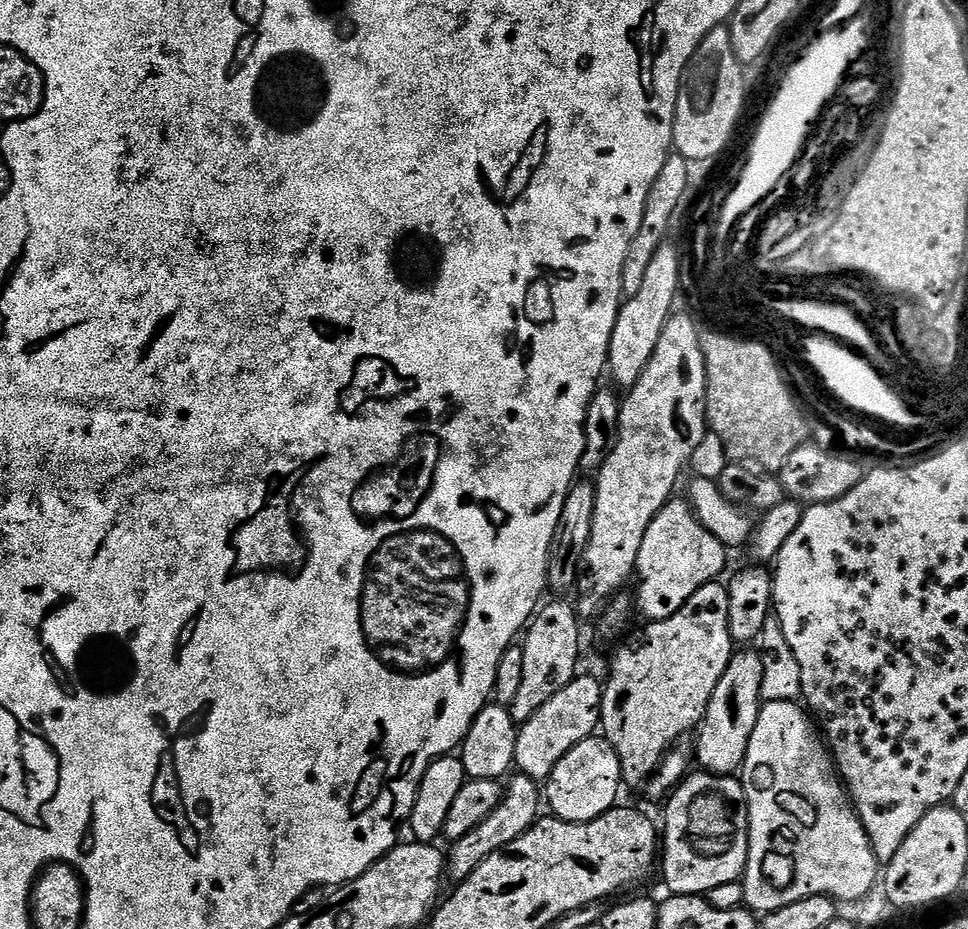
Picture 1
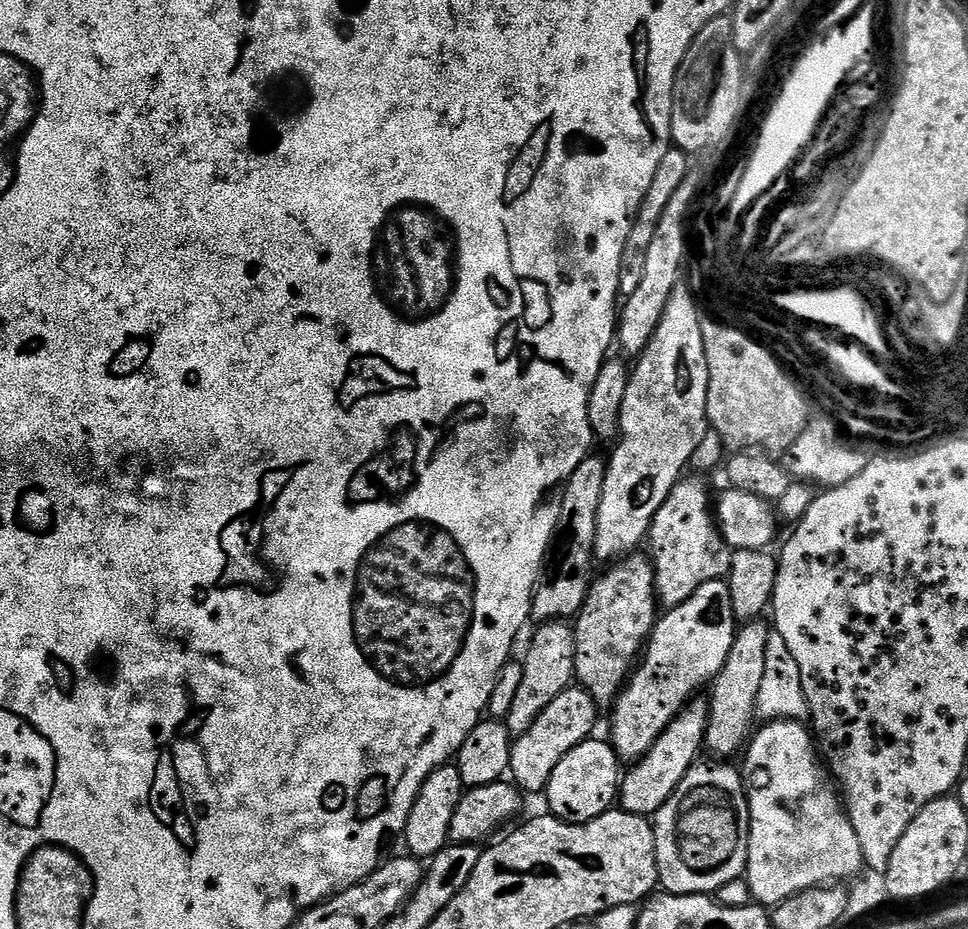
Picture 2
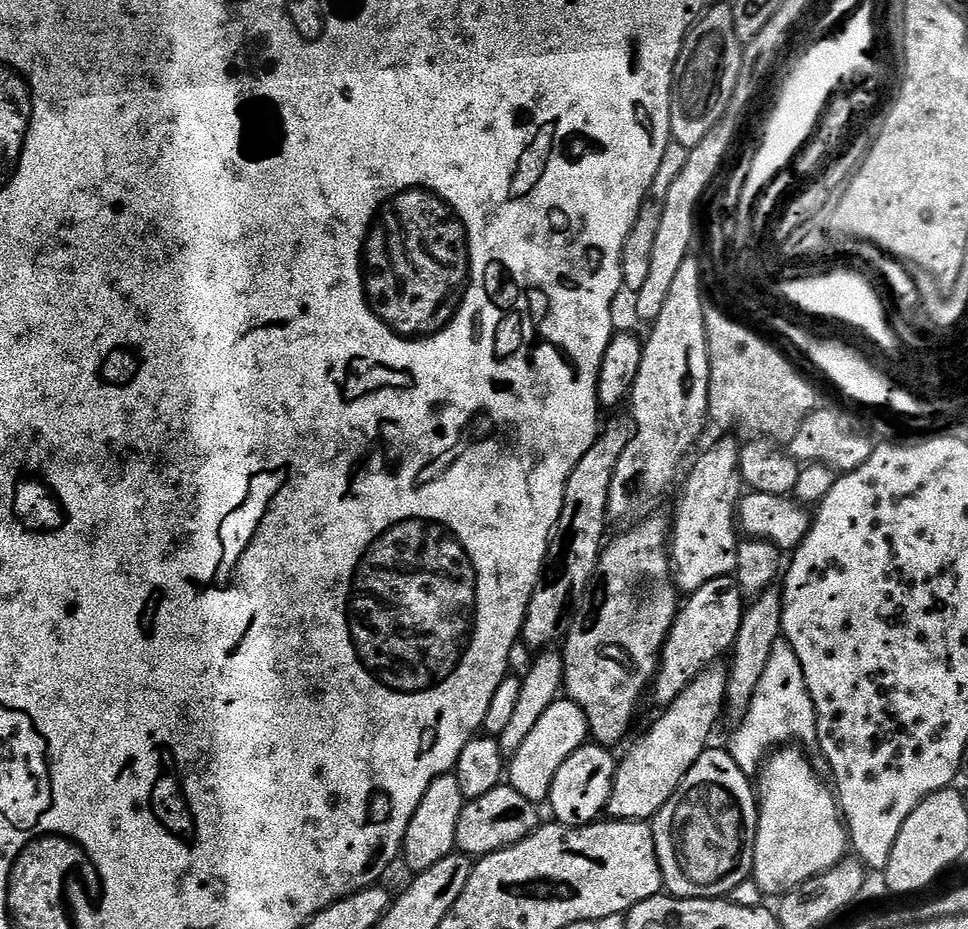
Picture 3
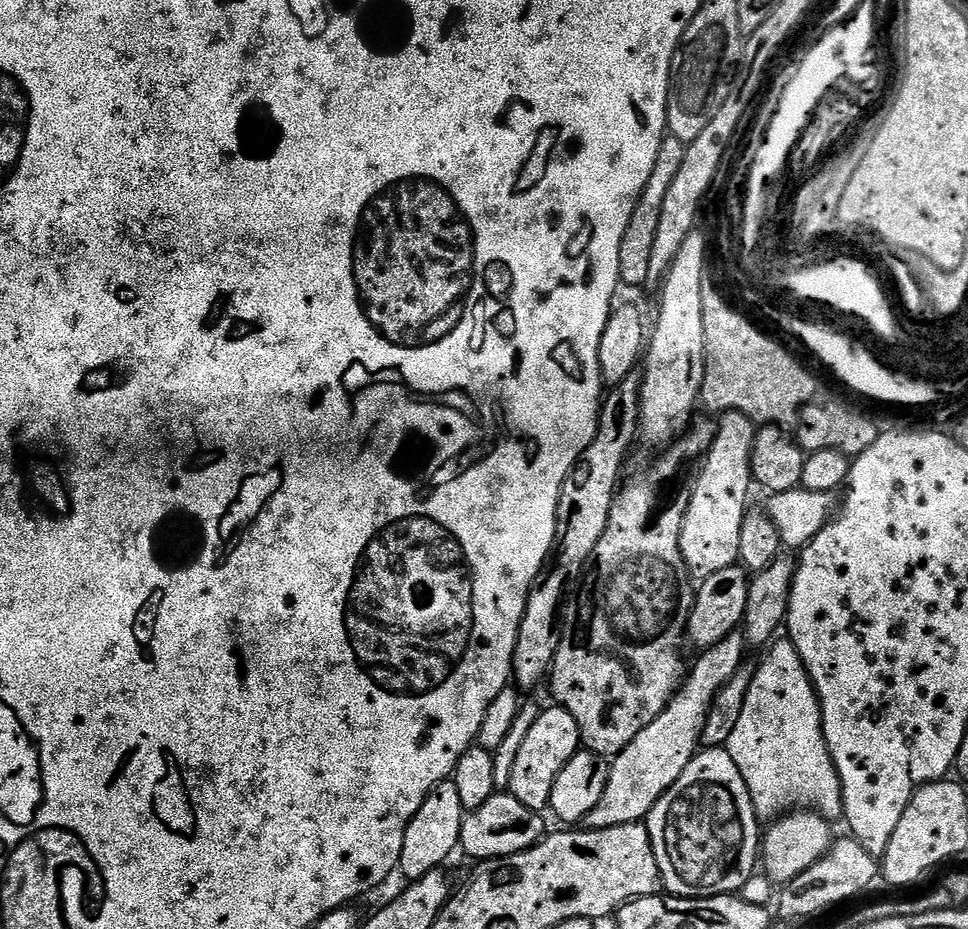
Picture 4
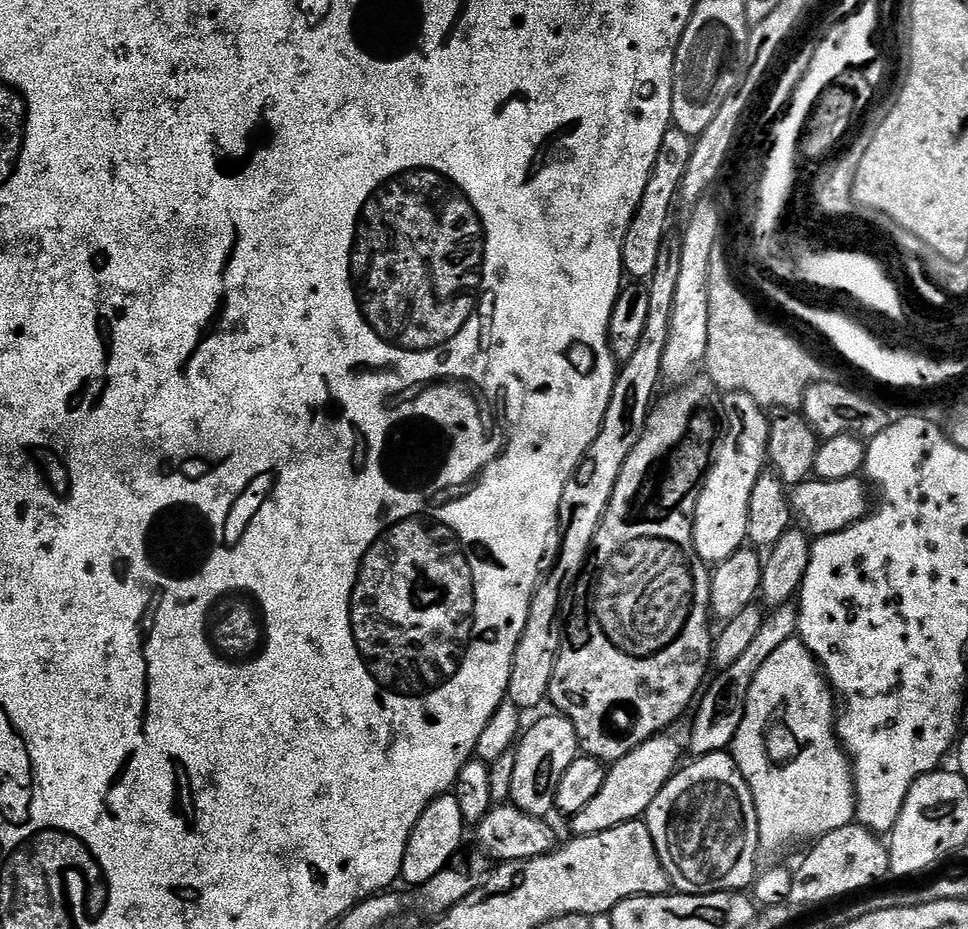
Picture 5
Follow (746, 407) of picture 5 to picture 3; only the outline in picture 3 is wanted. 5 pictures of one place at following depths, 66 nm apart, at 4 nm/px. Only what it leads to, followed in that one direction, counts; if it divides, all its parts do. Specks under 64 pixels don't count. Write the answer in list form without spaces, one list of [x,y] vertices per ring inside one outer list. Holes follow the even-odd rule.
[[[720,440],[713,446],[709,456],[698,457],[696,465],[689,470],[688,481],[685,482],[684,489],[680,492],[680,501],[676,504],[676,520],[674,516],[670,524],[670,563],[676,587],[681,593],[697,592],[702,586],[706,586],[706,582],[735,573],[738,505],[741,495],[740,448],[732,440]]]

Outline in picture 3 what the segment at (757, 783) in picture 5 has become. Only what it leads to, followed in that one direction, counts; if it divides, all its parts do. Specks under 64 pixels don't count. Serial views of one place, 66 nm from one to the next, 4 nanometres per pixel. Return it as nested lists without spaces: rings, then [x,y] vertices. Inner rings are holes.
[[[782,638],[772,647],[770,662],[766,662],[766,670],[758,682],[758,690],[754,694],[747,712],[737,724],[740,725],[737,726],[732,741],[726,744],[726,748],[732,753],[734,762],[738,762],[742,771],[749,774],[755,773],[759,769],[770,750],[779,749],[796,740],[801,740],[801,742],[796,741],[801,745],[808,743],[811,745],[815,741],[816,711],[814,702],[808,693],[802,666],[787,640]]]

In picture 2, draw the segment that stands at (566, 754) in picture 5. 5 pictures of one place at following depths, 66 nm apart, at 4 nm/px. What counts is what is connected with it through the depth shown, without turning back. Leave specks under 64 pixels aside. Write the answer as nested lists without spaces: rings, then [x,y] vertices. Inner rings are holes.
[[[569,686],[562,694],[558,694],[558,698],[554,698],[554,702],[550,702],[550,706],[538,714],[538,722],[534,722],[534,726],[530,726],[526,734],[515,737],[508,763],[515,787],[525,793],[543,793],[550,782],[550,774],[554,774],[554,766],[558,766],[558,762],[562,762],[562,758],[566,758],[574,746],[593,735],[596,712],[598,706],[585,688]]]

